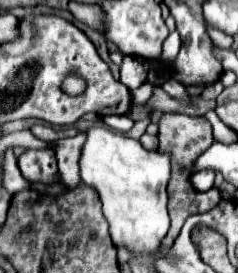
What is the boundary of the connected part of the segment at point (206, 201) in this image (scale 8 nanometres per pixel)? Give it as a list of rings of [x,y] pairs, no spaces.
[[[174,174],[168,186],[168,212],[172,226],[168,236],[164,238],[162,248],[168,250],[174,244],[174,238],[180,234],[180,228],[190,214],[206,212],[210,210],[210,206],[216,206],[218,202],[220,202],[220,192],[216,188],[208,192],[198,192],[190,186],[190,178],[178,178],[178,174]]]

